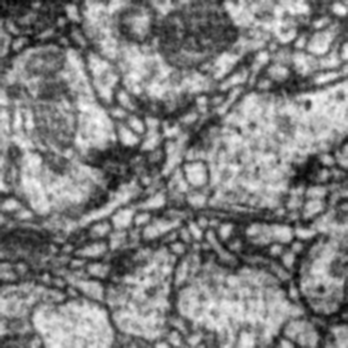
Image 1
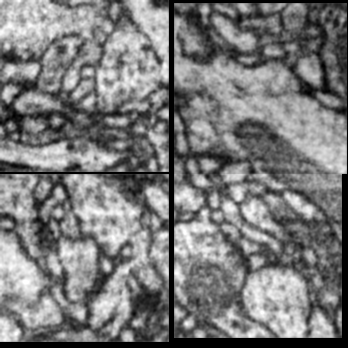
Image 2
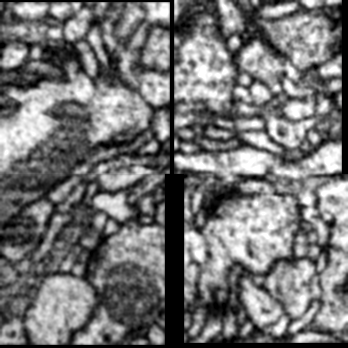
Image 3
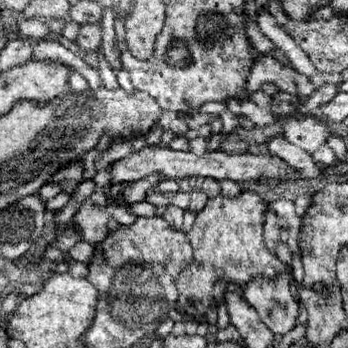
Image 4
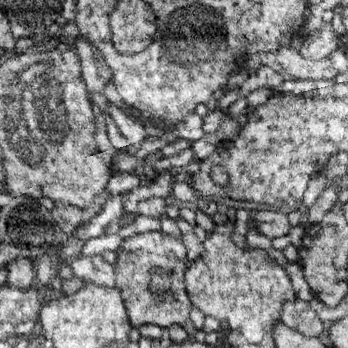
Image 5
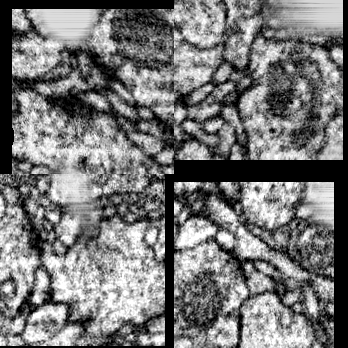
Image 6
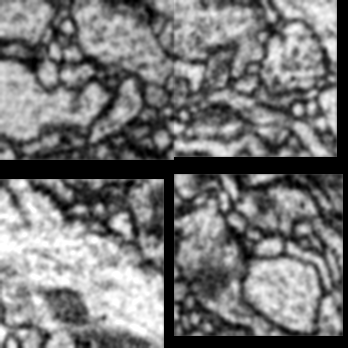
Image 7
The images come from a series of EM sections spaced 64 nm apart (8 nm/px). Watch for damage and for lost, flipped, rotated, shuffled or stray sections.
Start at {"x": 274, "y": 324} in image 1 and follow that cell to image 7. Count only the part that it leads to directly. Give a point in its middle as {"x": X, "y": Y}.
{"x": 117, "y": 36}

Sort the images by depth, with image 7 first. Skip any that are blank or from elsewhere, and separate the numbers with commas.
7, 2, 3, 4, 6, 5, 1

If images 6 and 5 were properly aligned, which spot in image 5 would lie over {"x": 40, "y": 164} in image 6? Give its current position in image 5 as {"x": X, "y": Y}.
{"x": 340, "y": 150}

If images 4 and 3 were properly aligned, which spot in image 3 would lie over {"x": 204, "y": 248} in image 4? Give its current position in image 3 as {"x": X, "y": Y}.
{"x": 222, "y": 250}

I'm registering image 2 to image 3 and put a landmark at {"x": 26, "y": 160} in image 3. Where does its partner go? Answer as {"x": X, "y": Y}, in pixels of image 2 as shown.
{"x": 323, "y": 172}

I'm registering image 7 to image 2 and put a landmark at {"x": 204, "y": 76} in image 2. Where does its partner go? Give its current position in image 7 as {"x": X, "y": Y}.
{"x": 24, "y": 242}

